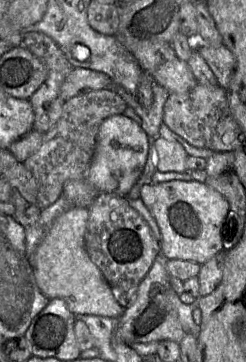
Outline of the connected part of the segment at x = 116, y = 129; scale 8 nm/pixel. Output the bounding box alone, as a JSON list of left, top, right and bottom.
[88,114,150,197]

